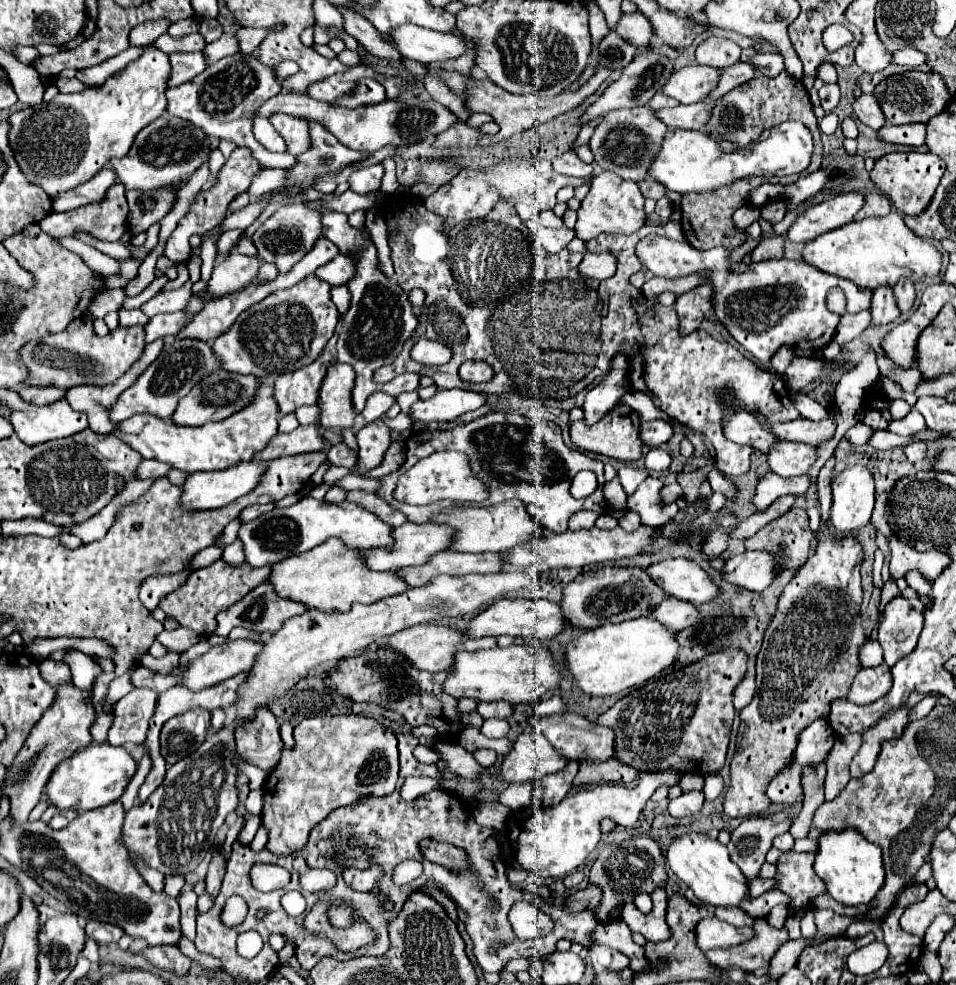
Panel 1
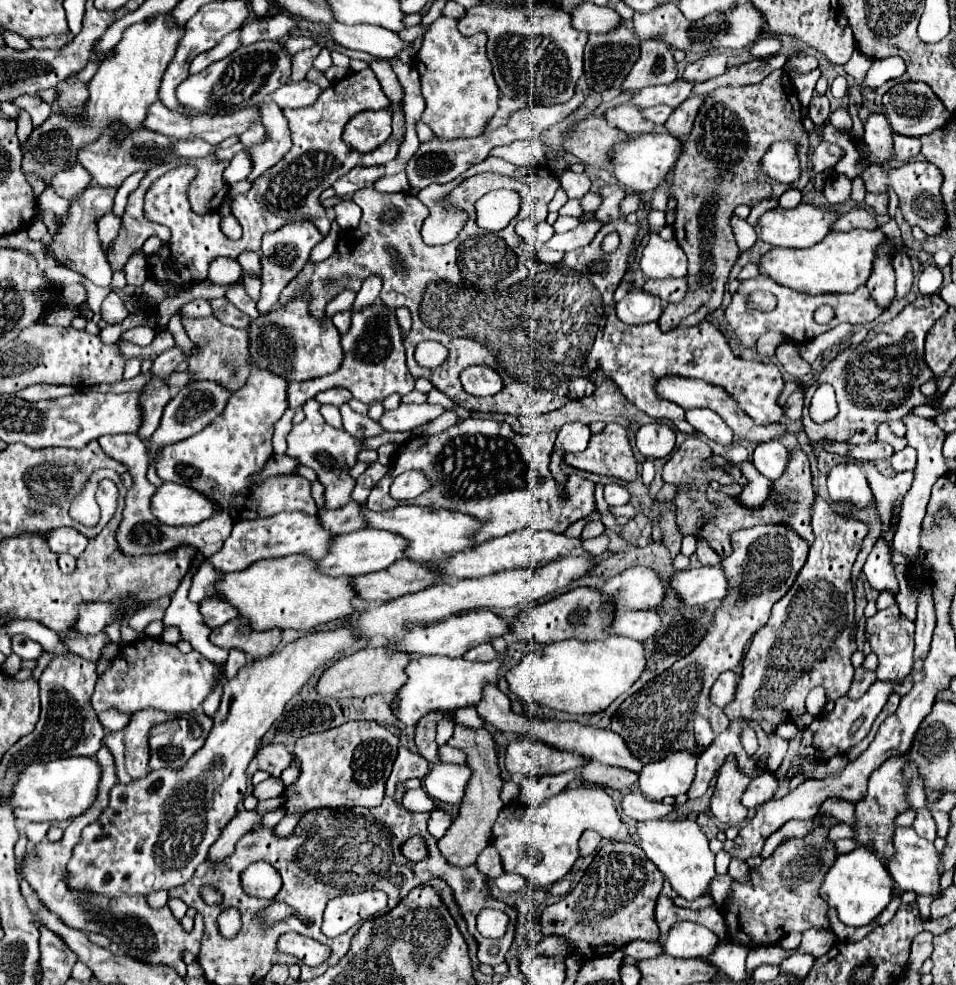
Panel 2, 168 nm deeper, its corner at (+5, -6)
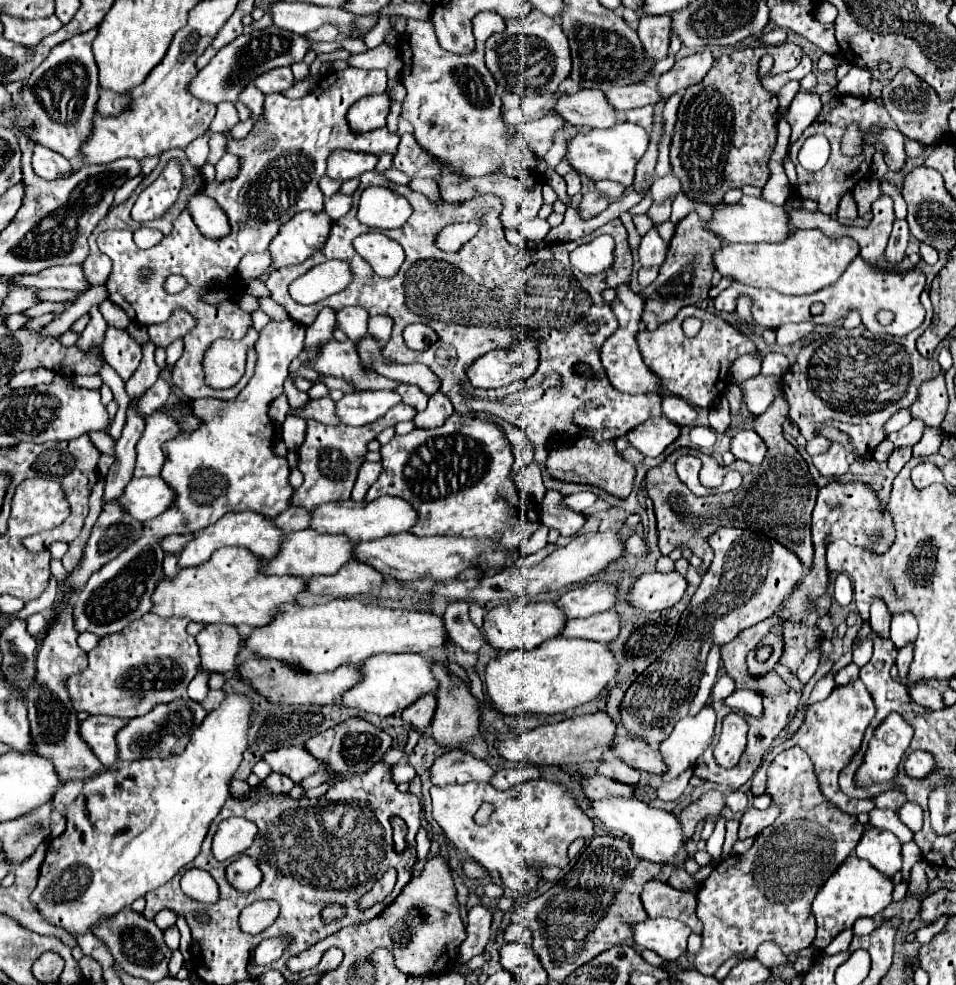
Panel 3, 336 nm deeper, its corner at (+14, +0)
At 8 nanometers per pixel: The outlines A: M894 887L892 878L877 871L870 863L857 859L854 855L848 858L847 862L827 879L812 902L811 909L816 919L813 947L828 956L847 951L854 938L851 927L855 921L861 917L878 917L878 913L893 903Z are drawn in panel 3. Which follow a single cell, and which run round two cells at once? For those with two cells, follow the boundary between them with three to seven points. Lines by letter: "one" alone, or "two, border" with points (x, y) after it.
A: two, border (851, 928), (844, 928), (821, 953)

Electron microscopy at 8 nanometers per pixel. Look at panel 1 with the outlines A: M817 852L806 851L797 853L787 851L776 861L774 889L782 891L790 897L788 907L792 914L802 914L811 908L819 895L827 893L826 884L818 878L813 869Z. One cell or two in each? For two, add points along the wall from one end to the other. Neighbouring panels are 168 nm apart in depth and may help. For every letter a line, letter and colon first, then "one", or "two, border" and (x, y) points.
A: one

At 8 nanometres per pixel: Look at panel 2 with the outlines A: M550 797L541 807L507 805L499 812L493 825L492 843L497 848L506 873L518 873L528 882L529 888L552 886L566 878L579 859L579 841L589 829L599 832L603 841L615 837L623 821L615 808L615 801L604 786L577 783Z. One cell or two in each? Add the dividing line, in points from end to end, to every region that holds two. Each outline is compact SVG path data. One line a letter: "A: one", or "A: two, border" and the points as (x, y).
A: one

